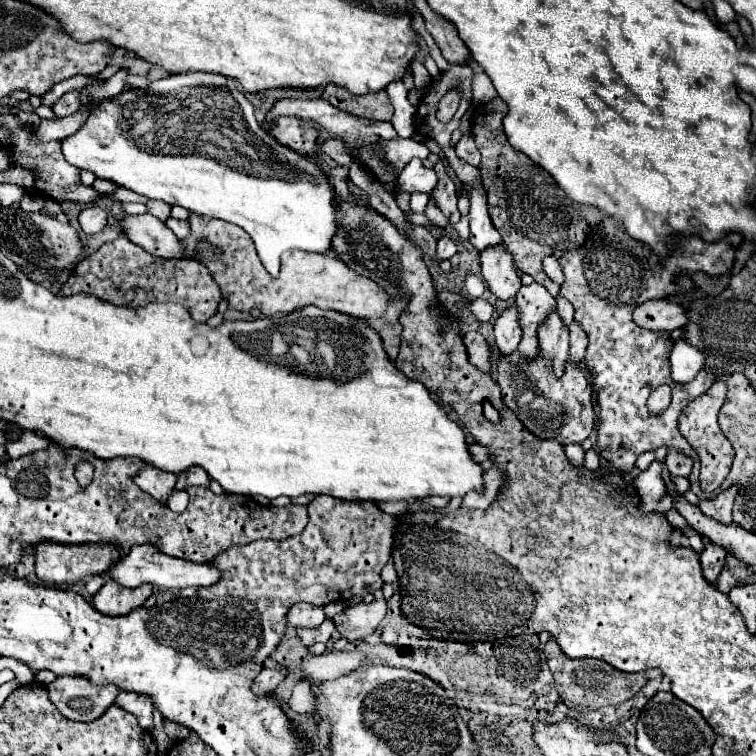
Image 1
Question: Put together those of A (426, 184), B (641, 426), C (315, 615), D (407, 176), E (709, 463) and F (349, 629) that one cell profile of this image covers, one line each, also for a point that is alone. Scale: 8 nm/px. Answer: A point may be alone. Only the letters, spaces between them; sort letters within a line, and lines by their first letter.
A D
B
C
E
F

